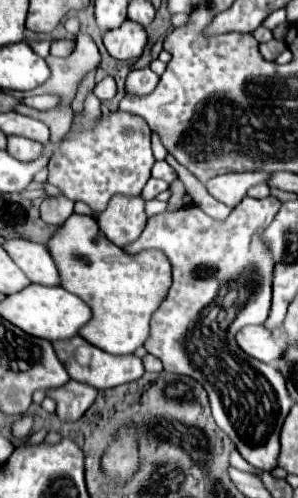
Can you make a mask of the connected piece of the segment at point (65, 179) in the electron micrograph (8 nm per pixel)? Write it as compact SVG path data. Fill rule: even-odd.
M113 111L101 115L99 123L87 131L75 131L57 147L49 159L49 183L73 201L85 201L95 213L107 209L113 195L135 197L143 191L153 167L151 129L139 115Z

